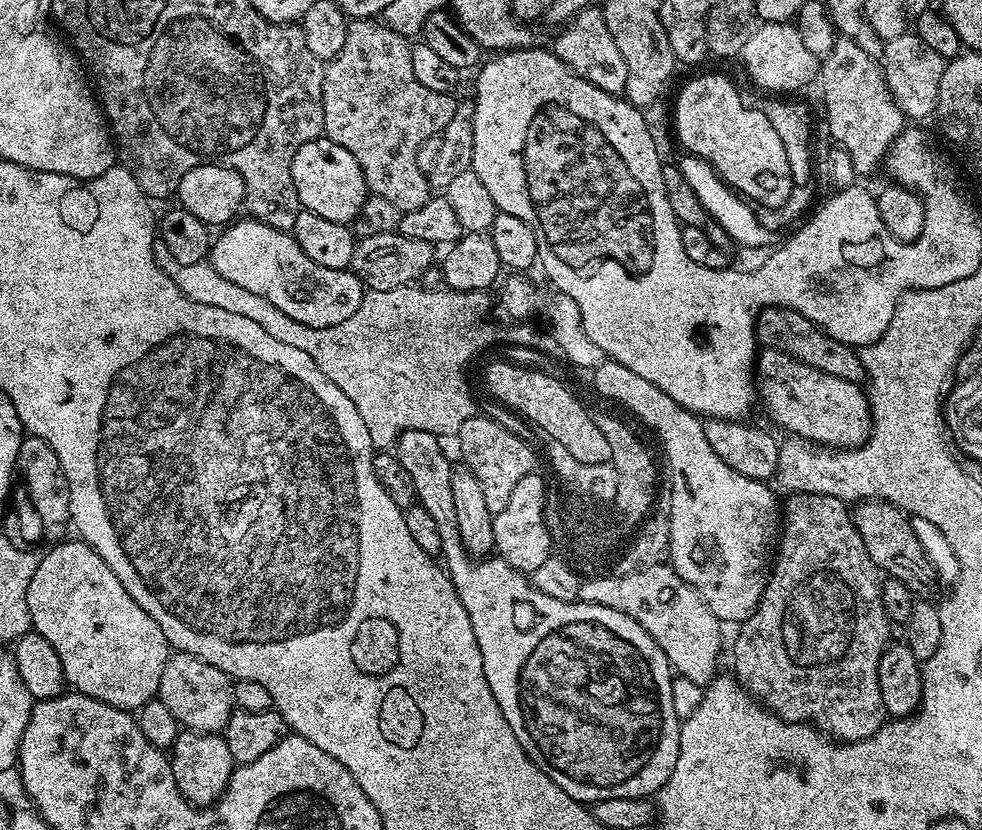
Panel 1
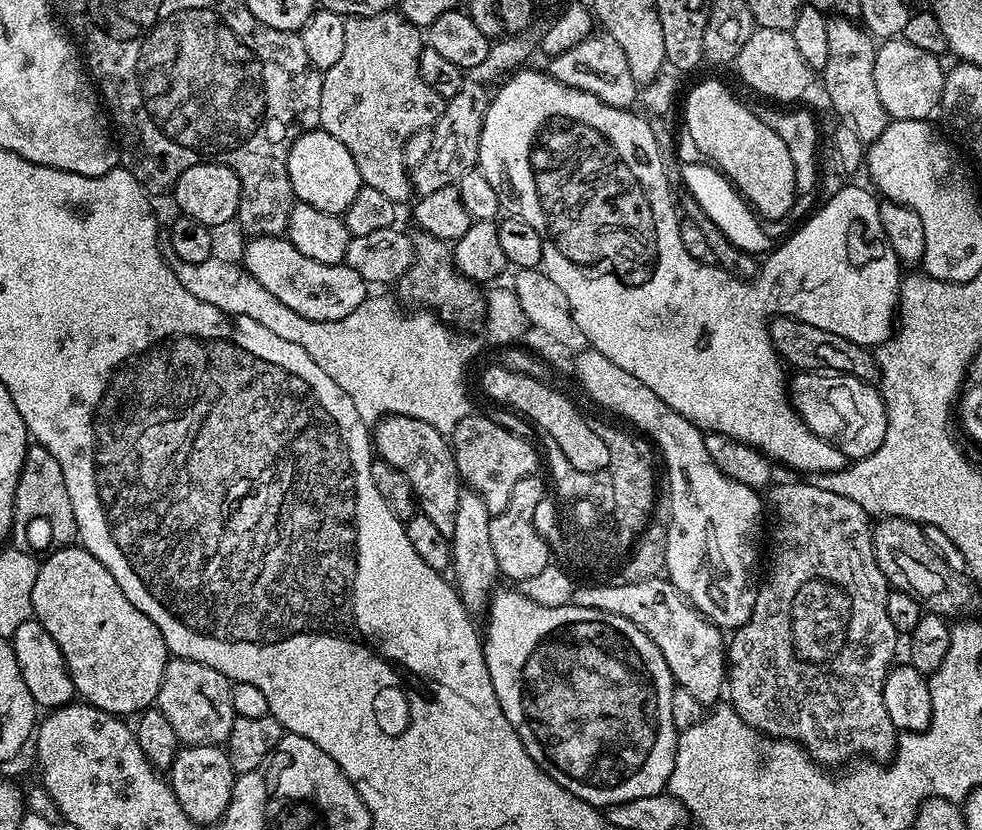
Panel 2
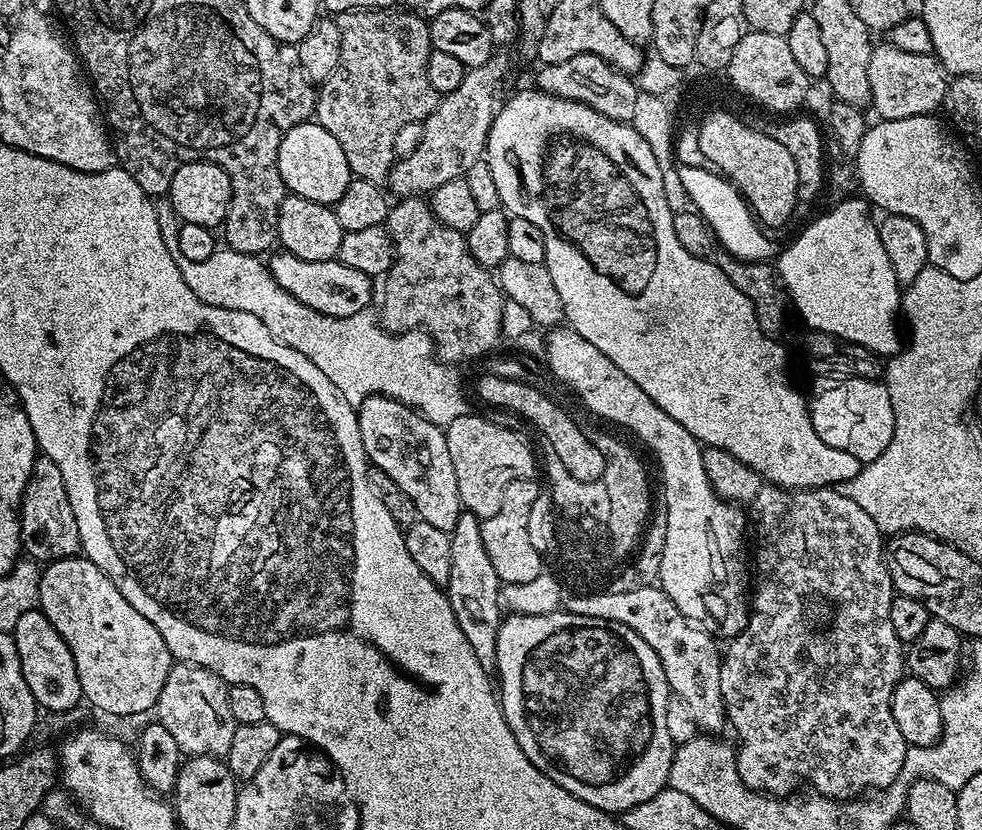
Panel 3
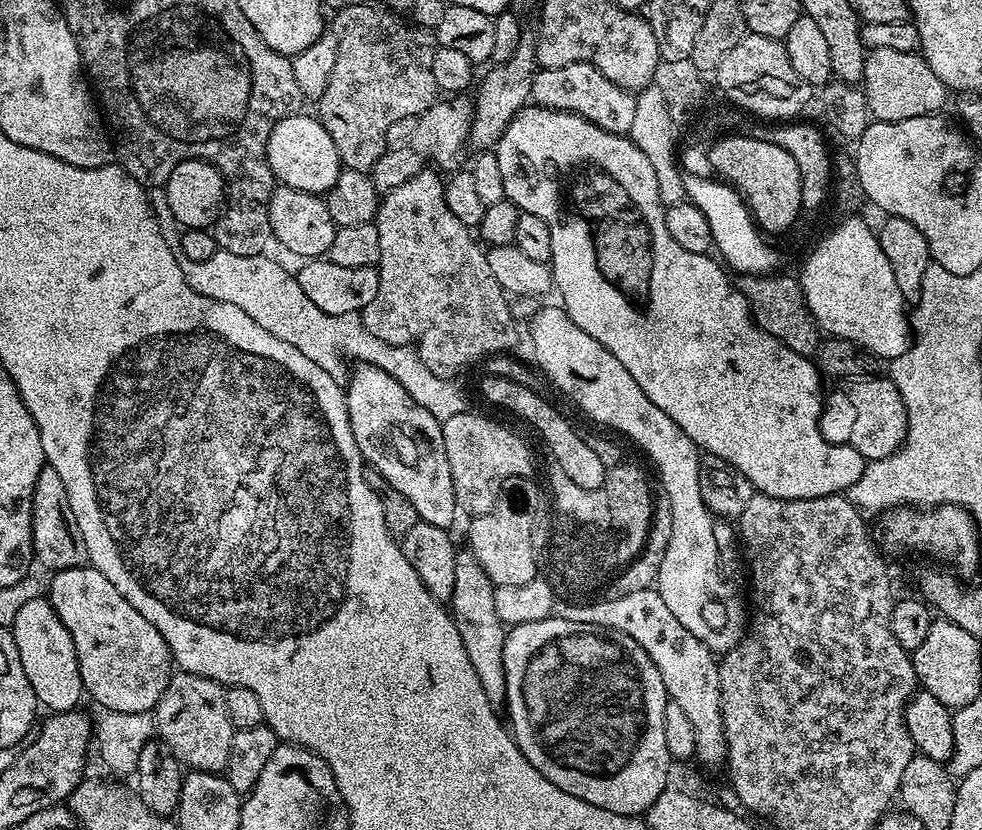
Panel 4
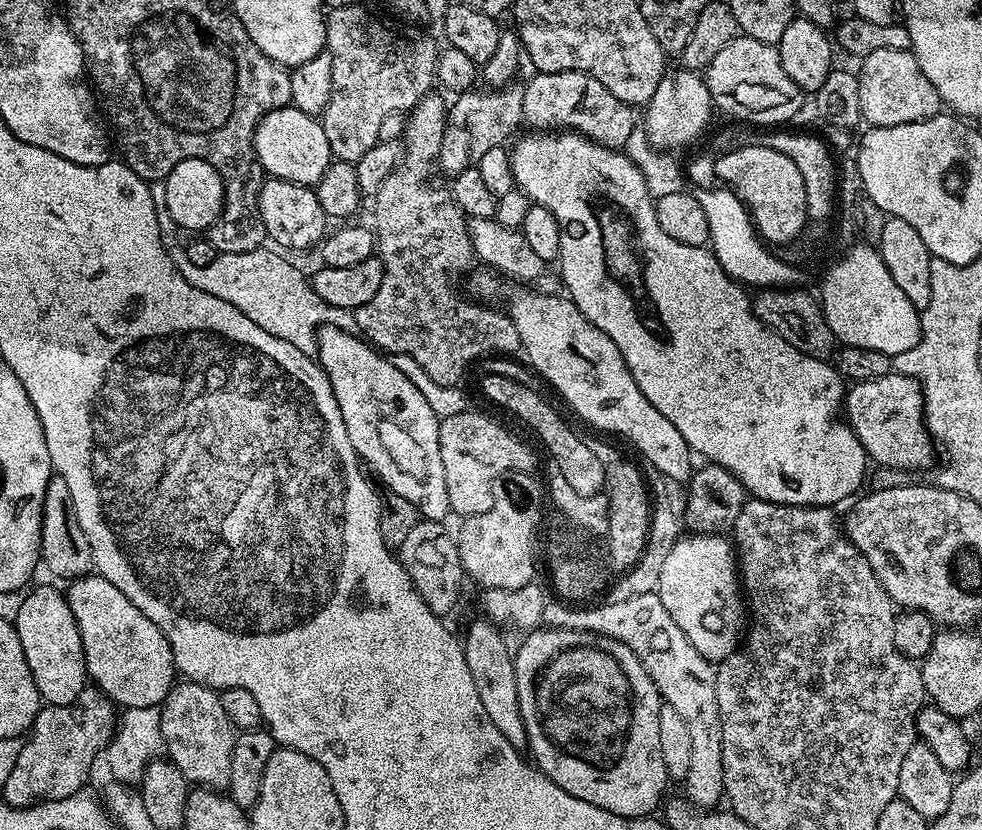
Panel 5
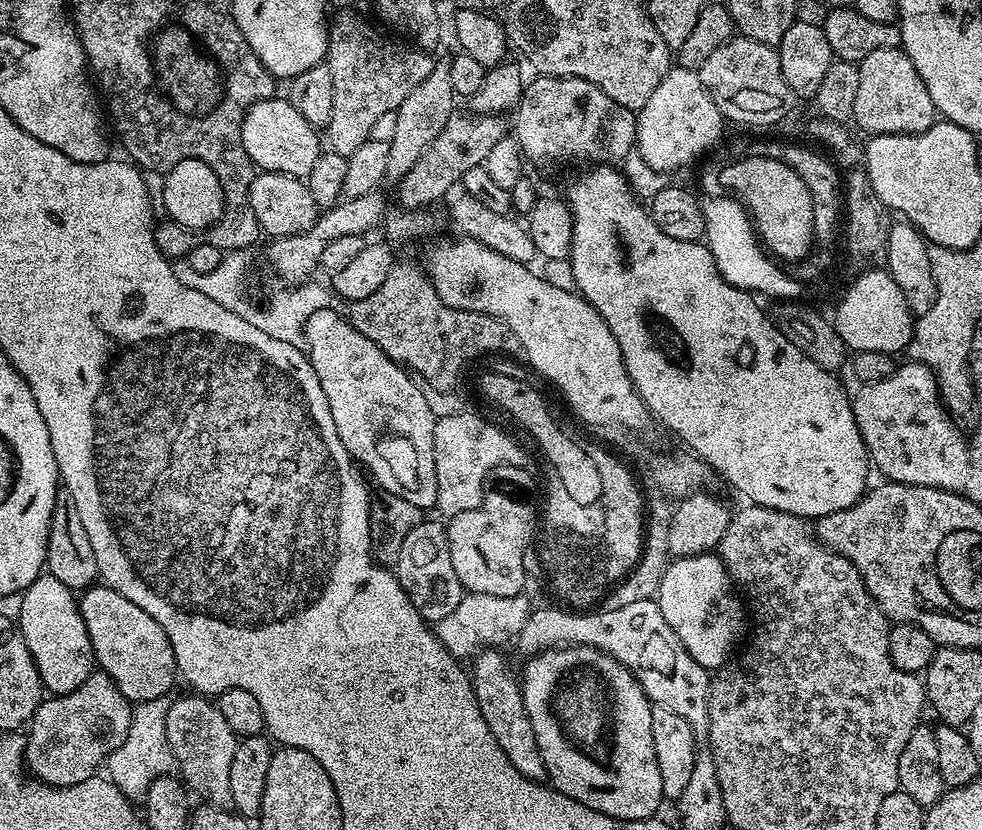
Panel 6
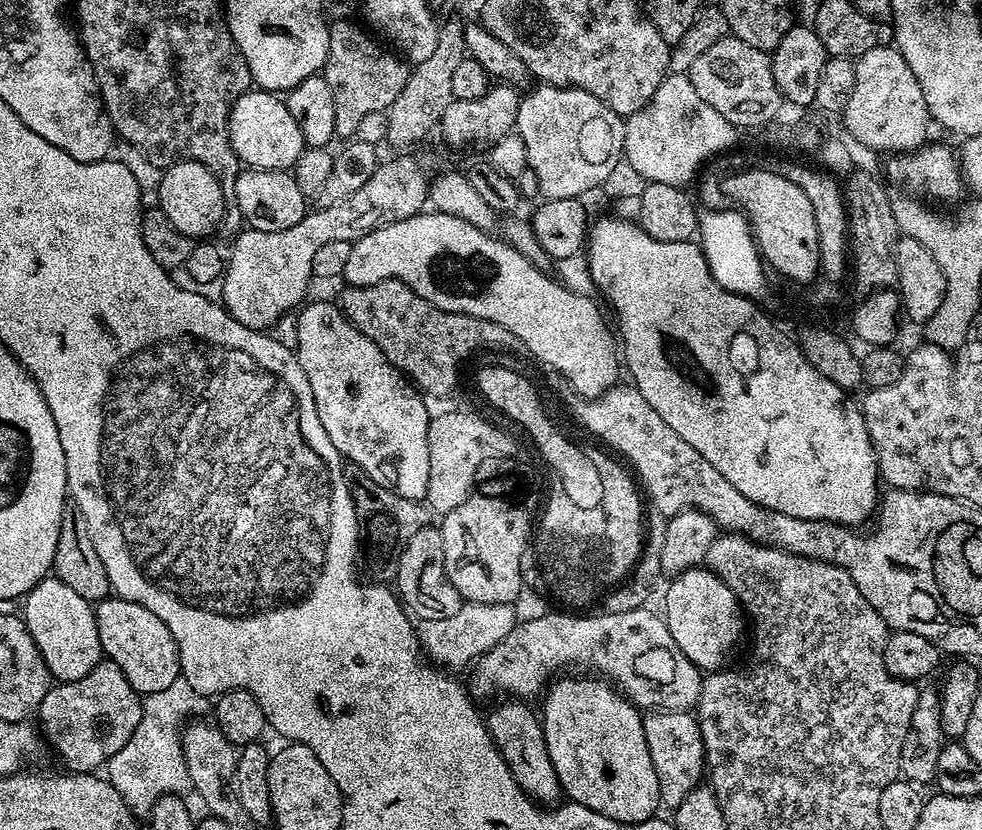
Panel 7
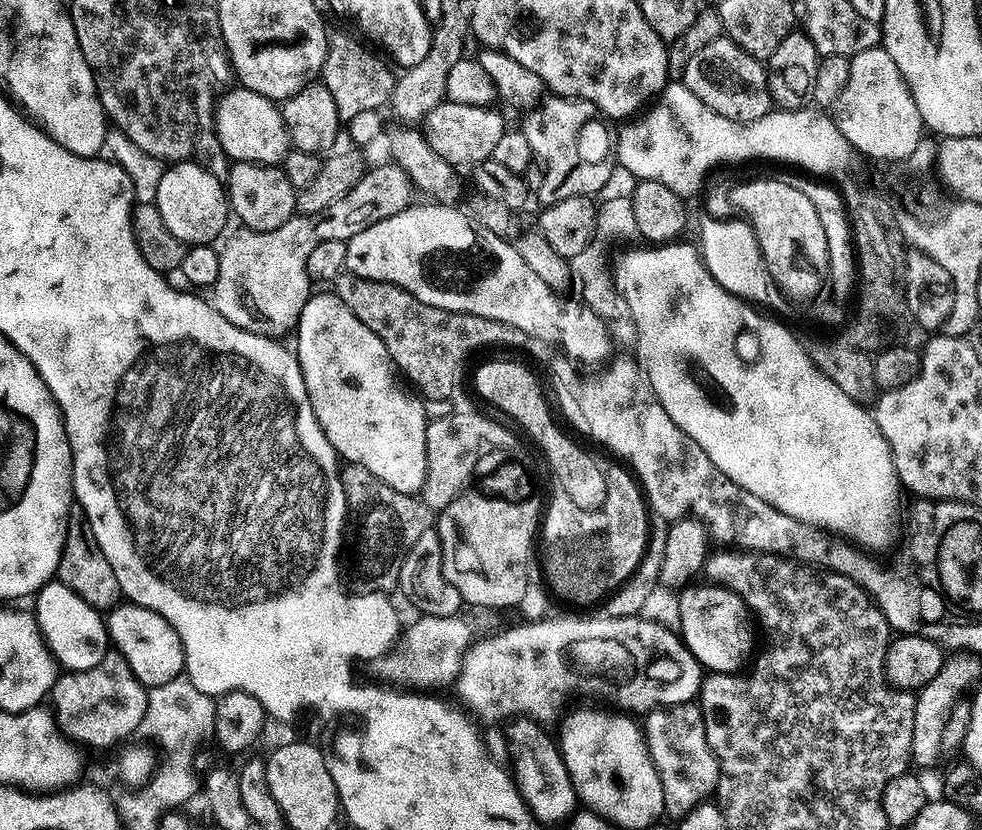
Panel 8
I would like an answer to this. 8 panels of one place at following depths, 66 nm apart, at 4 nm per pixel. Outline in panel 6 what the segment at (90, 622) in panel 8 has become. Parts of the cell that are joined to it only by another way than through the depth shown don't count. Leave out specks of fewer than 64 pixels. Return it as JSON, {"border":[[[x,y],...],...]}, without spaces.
{"border":[[[42,574],[28,588],[24,589],[18,627],[22,636],[26,638],[30,654],[38,666],[40,680],[51,695],[70,694],[70,690],[78,690],[78,686],[82,686],[82,682],[86,682],[86,678],[92,675],[94,657],[86,622],[80,613],[80,605],[73,589],[62,586],[62,582],[58,582],[58,578]]]}

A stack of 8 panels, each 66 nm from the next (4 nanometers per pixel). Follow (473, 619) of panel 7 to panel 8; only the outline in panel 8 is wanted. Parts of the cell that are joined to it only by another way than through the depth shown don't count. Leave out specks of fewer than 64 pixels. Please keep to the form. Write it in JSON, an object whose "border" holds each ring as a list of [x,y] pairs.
{"border":[[[455,616],[415,617],[412,625],[405,627],[398,637],[400,648],[400,668],[392,668],[388,672],[387,683],[400,690],[440,690],[453,683],[464,653],[473,643],[474,635],[467,624]]]}

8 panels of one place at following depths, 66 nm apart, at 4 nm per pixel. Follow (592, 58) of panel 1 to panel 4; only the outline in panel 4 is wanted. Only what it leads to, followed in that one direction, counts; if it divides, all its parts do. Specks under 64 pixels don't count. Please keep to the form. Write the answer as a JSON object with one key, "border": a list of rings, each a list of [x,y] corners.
{"border":[[[571,64],[557,68],[540,68],[532,78],[533,105],[573,112],[607,132],[628,134],[633,125],[636,97],[625,88],[614,86],[602,70],[592,64]]]}

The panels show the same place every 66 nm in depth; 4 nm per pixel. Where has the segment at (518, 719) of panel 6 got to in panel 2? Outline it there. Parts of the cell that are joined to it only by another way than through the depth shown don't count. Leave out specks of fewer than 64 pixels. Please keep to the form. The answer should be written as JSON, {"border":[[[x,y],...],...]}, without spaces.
{"border":[[[461,487],[456,494],[456,513],[454,514],[454,534],[450,537],[452,546],[451,575],[456,575],[454,587],[460,596],[464,608],[469,614],[487,613],[492,603],[496,580],[500,576],[498,558],[494,558],[494,549],[490,542],[490,510],[486,510],[486,502],[472,488]]]}

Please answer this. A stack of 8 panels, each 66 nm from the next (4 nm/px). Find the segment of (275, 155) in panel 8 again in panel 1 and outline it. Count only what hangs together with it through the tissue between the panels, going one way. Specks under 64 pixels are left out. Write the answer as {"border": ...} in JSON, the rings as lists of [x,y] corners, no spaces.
{"border":[[[327,138],[311,140],[298,146],[290,174],[294,178],[294,190],[298,190],[301,209],[322,214],[322,218],[330,218],[330,222],[351,225],[370,195],[362,166],[354,162],[354,154]]]}

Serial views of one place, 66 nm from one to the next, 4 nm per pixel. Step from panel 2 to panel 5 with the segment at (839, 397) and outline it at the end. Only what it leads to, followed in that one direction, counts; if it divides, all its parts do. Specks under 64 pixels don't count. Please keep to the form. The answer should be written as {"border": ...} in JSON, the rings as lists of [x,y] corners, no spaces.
{"border":[[[893,371],[877,380],[853,383],[847,389],[842,408],[848,427],[858,442],[862,442],[873,465],[881,464],[884,468],[933,467],[934,438],[924,423],[924,395],[920,383],[914,378]]]}

